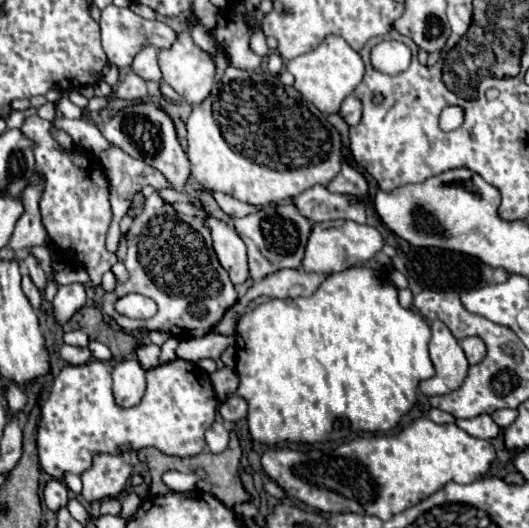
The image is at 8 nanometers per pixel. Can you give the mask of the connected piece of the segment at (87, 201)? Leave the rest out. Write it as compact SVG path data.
M28 116L20 130L24 132L24 136L36 142L36 170L46 178L40 212L50 242L60 250L68 248L68 254L74 258L74 262L90 274L94 284L100 284L102 274L118 262L118 258L104 246L106 232L112 222L110 182L104 170L100 168L94 154L86 152L84 148L76 146L72 150L64 150L62 146L58 146L58 142L50 134L50 122L42 120L40 116Z

